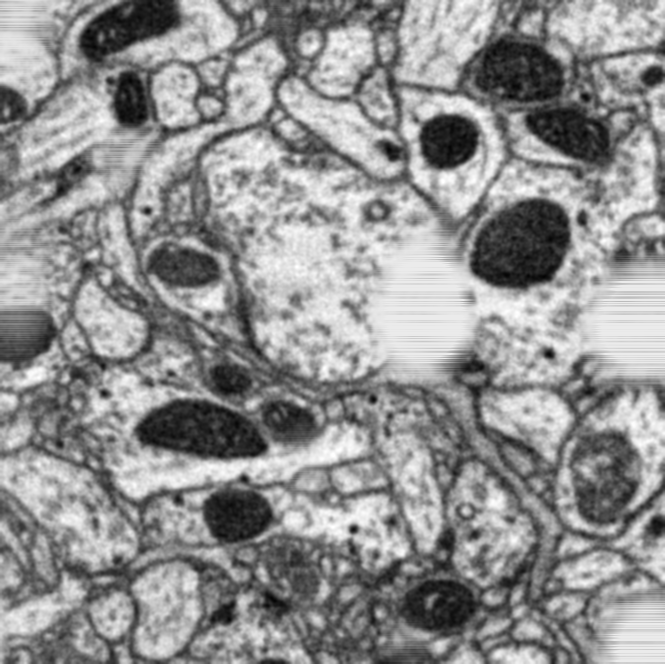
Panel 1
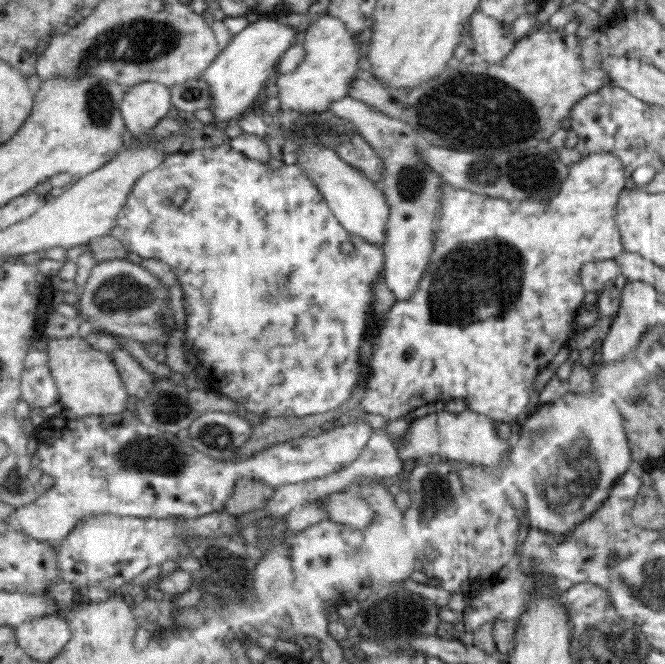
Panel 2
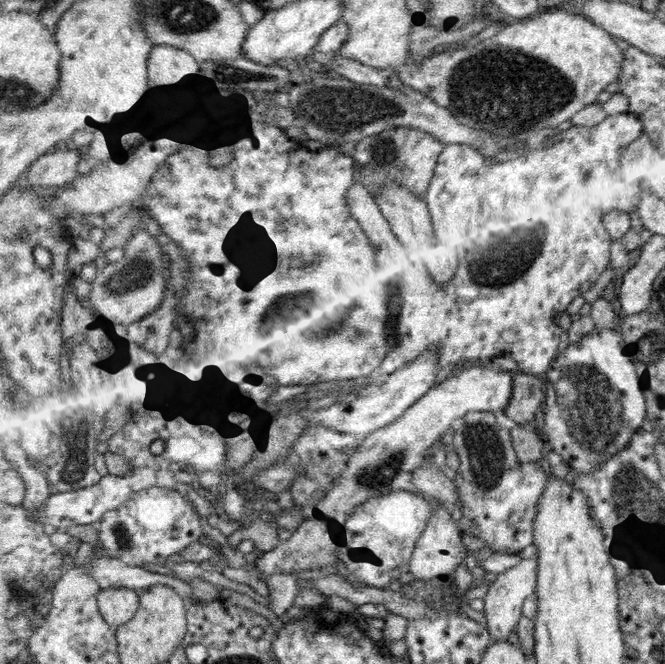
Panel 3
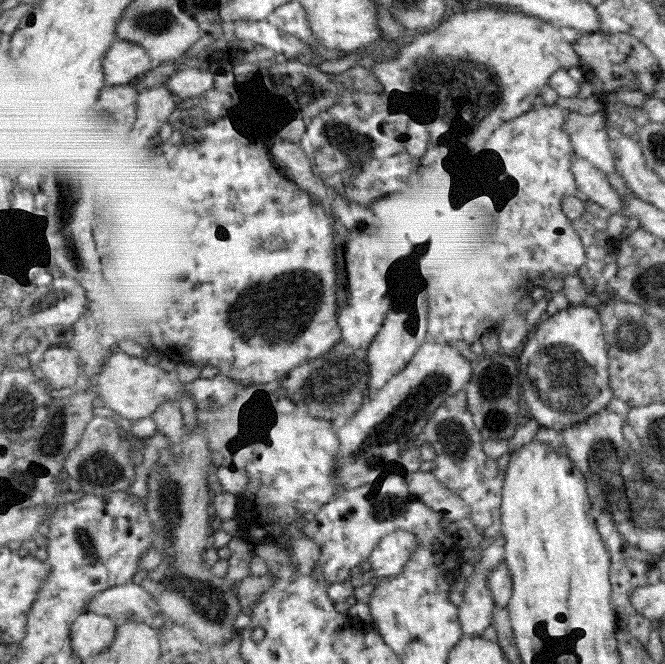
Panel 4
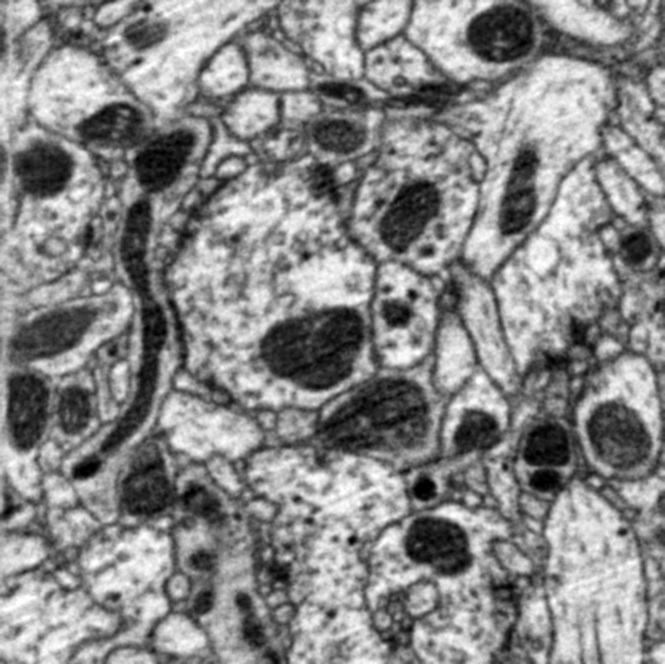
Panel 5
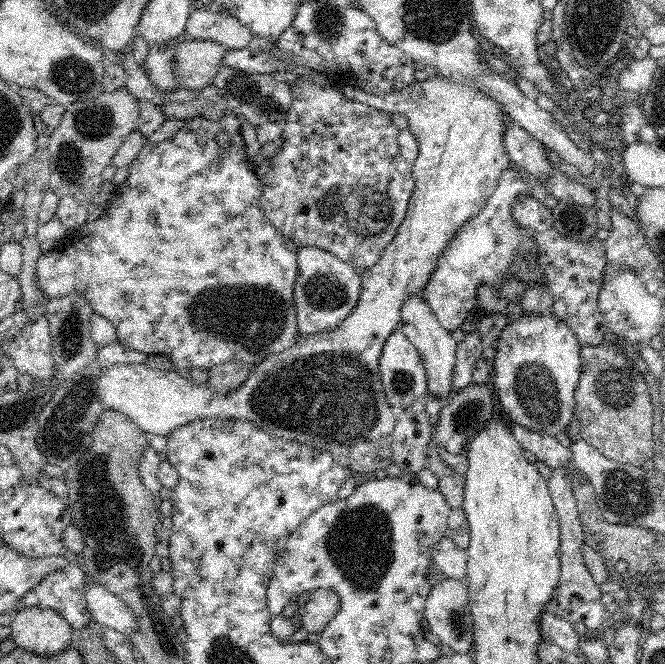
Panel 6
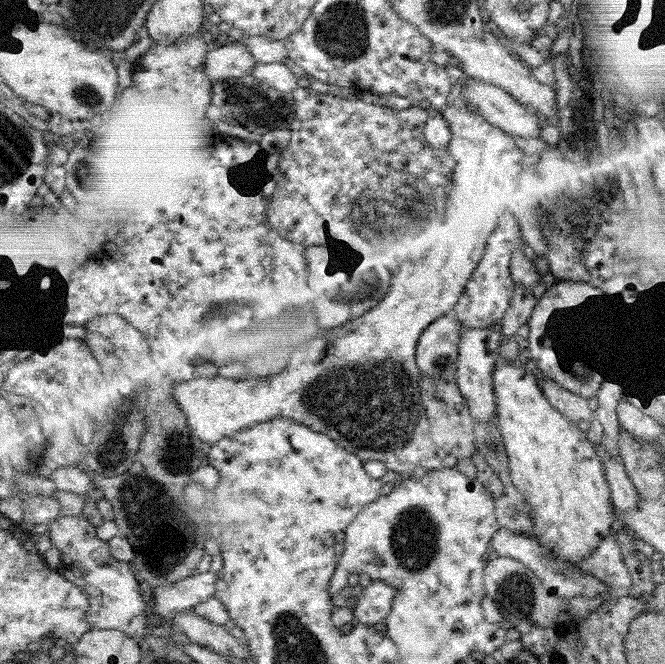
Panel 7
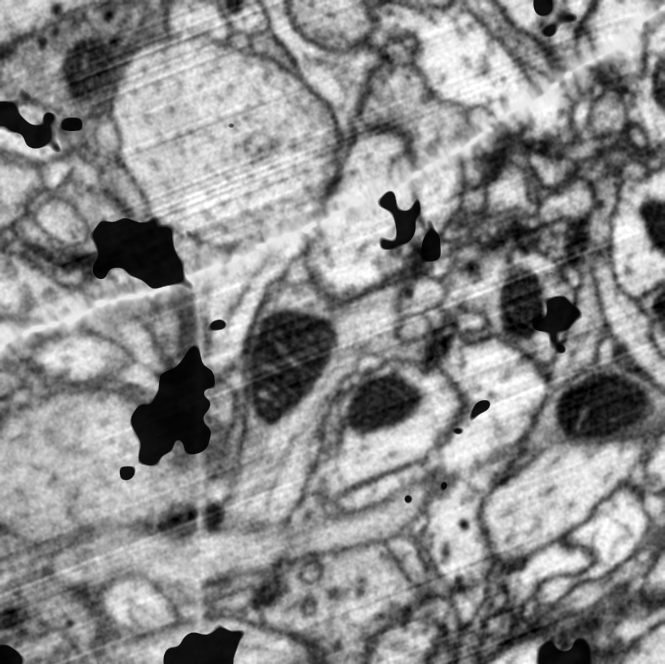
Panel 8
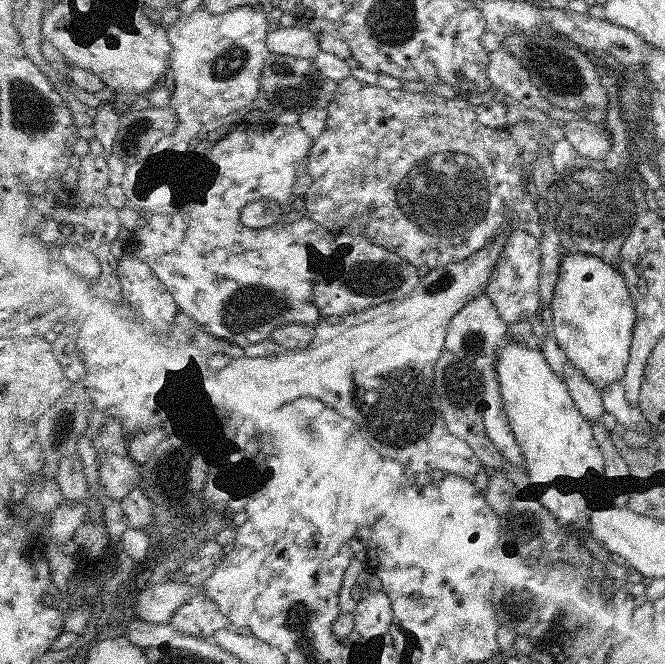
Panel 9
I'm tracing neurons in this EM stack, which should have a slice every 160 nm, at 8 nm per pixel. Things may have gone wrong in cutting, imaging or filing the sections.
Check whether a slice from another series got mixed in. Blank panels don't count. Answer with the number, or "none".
8

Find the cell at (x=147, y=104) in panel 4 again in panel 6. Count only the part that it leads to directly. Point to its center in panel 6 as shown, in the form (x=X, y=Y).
(x=197, y=63)

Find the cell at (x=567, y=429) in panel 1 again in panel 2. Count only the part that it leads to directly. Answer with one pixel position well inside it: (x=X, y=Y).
(x=467, y=437)

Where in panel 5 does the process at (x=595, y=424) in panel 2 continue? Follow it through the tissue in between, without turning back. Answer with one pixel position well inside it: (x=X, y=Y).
(x=619, y=424)

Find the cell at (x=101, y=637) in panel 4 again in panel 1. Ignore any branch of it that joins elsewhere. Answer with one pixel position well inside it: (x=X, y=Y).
(x=116, y=615)

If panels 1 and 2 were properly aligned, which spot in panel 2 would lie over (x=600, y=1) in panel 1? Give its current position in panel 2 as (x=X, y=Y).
(x=574, y=46)

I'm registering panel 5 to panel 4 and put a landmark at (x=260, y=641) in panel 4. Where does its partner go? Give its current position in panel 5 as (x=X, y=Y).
(x=308, y=663)

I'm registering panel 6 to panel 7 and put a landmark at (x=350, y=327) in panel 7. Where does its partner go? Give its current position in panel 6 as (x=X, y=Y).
(x=311, y=330)

